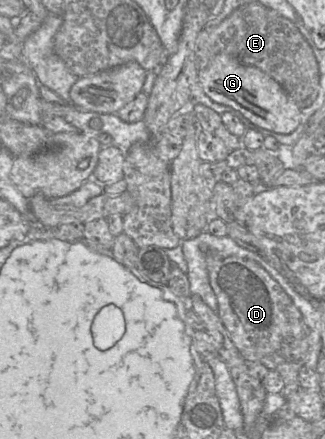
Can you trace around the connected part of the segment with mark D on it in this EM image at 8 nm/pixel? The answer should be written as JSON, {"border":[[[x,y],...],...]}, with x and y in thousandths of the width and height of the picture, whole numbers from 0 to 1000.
{"border":[[[631,576],[649,654],[671,688],[677,722],[702,763],[754,822],[800,825],[828,843],[852,845],[874,870],[877,909],[923,884],[920,845],[942,829],[951,804],[951,747],[920,704],[865,651],[794,599],[760,588],[674,588],[668,576]]]}

